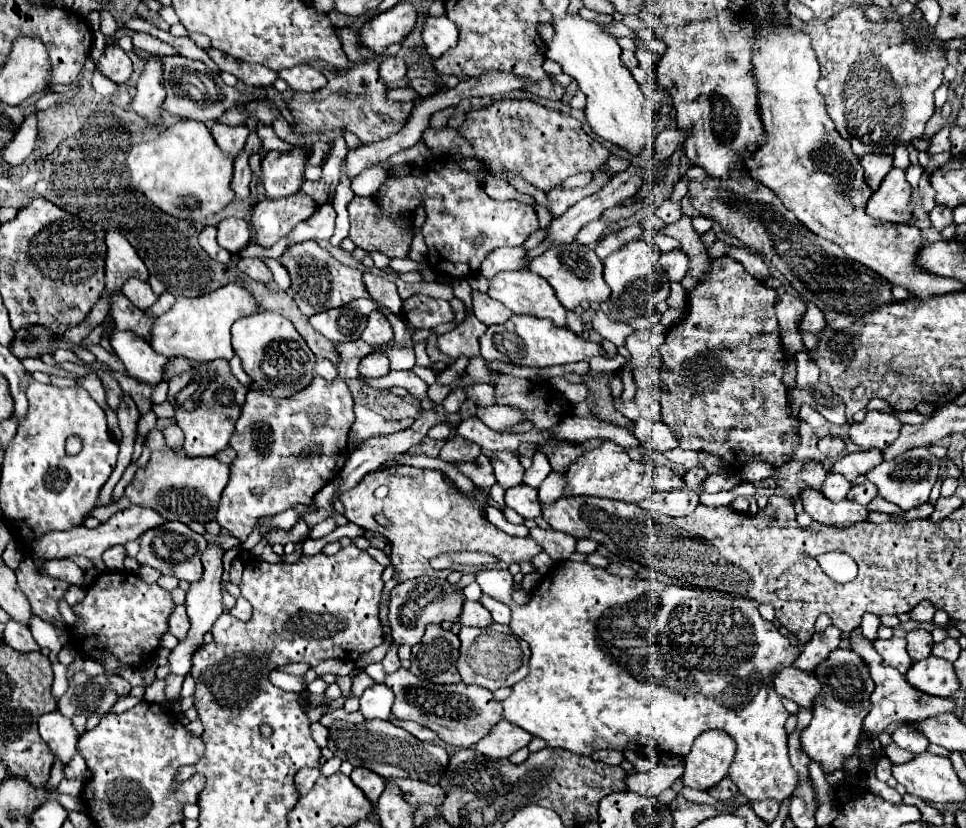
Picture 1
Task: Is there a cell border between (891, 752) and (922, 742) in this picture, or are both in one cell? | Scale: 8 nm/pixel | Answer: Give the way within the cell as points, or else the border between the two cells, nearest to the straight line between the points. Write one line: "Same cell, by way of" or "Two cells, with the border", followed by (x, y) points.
Two cells, with the border (893, 742), (896, 743), (898, 747), (906, 749), (906, 751), (909, 751), (911, 754), (915, 755)

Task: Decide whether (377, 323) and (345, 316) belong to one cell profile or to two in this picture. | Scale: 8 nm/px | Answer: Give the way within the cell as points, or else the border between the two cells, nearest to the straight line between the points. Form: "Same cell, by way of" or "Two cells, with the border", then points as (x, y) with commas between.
Two cells, with the border (361, 338), (365, 326), (367, 325), (368, 315), (370, 315), (372, 311), (377, 310)

